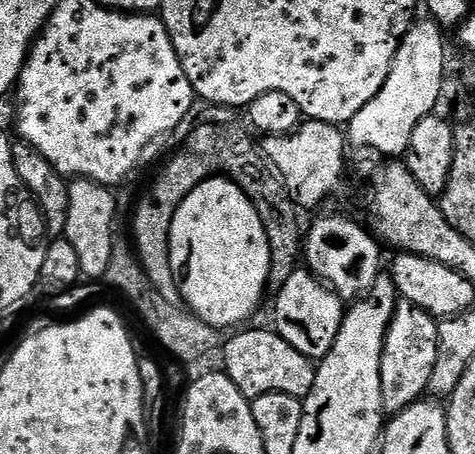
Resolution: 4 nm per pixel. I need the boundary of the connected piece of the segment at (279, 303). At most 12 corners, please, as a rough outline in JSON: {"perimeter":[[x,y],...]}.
{"perimeter":[[299,268],[276,291],[273,329],[320,360],[344,313],[322,279]]}

